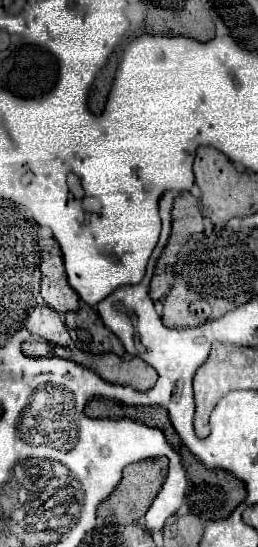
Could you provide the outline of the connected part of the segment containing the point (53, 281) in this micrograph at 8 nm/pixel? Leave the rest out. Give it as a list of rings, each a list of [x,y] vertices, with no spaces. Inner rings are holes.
[[[52,236],[42,238],[40,252],[42,252],[42,290],[40,294],[44,298],[44,304],[56,310],[58,314],[76,312],[80,308],[80,298],[66,280],[58,242]]]

